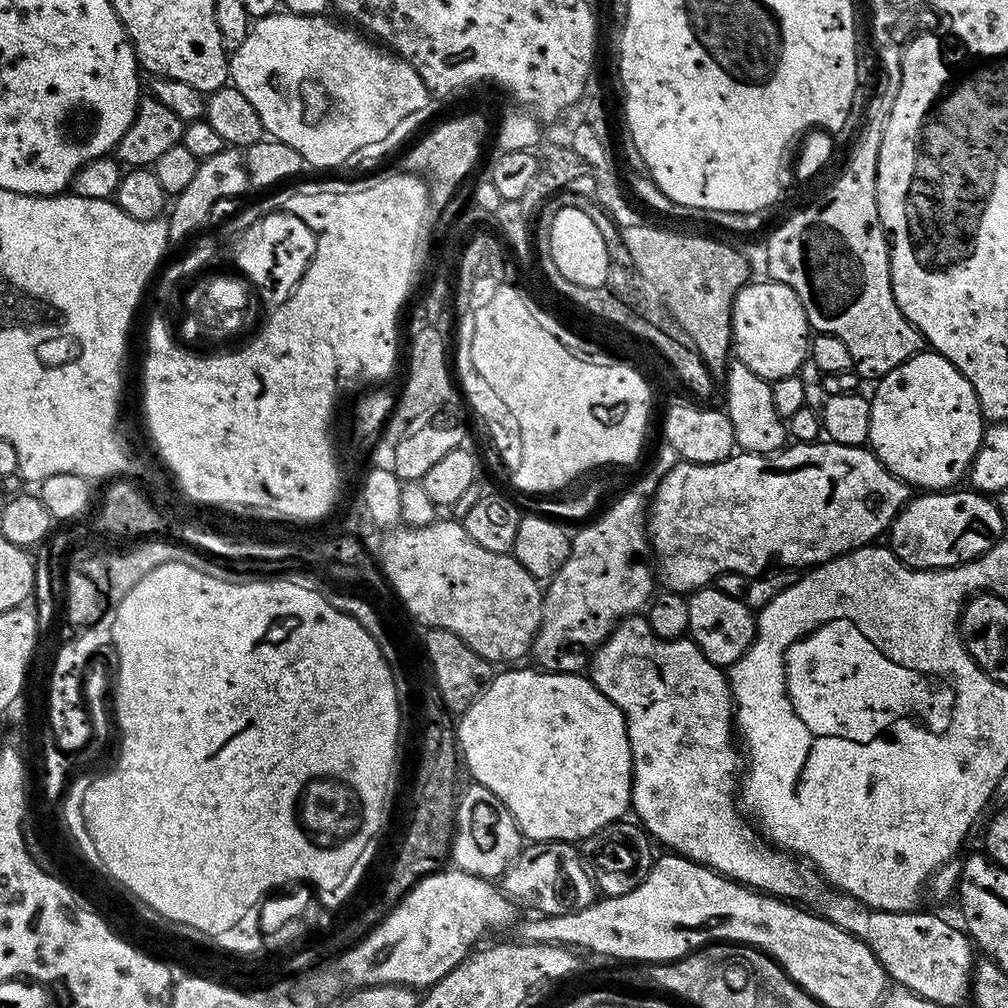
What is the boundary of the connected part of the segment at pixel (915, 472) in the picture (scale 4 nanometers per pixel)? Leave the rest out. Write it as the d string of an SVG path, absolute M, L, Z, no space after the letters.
M935 350L921 351L877 384L876 397L870 400L871 451L888 471L913 489L955 489L956 483L969 475L986 431L975 386Z

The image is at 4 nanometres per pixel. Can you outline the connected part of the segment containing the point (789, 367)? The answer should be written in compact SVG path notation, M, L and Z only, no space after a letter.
M752 282L741 288L732 304L732 344L734 349L736 348L735 359L747 366L754 375L769 382L795 377L804 360L806 364L810 356L810 325L806 310L790 285L775 282L756 283Z

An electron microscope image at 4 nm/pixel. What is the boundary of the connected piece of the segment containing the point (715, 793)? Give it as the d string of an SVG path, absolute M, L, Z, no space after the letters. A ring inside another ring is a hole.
M628 626L621 627L612 633L612 639L600 645L596 656L592 660L592 672L590 671L590 679L596 688L602 694L606 694L606 698L610 698L624 712L624 717L628 720L628 737L632 743L632 761L634 762L634 777L632 782L632 807L635 815L639 815L643 821L643 827L649 835L652 835L658 842L659 840L666 845L678 850L682 855L689 856L698 860L700 863L718 871L732 879L746 884L752 888L762 890L764 892L773 892L776 896L804 896L808 892L808 880L804 876L800 876L800 868L788 856L783 856L780 852L775 852L772 848L763 848L756 841L756 836L747 828L745 821L738 814L733 802L732 791L736 788L736 756L738 750L730 742L730 718L728 718L728 687L726 681L722 681L721 675L724 672L723 667L712 664L707 660L705 652L699 644L688 638L681 638L668 648L665 652L660 652L657 656L639 656L635 648L636 640L632 637L632 632ZM716 824L732 824L732 828L736 828L736 832L732 832L732 836L728 836L728 832L720 832L720 826Z

